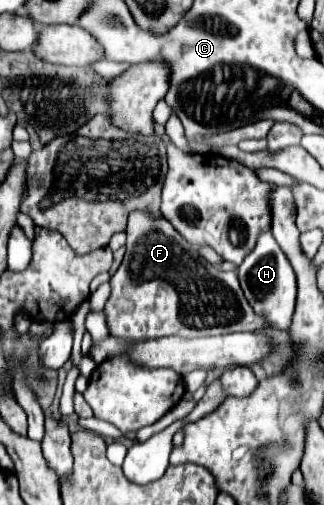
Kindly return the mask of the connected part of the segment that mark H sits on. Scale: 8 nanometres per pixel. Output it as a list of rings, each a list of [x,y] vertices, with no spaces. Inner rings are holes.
[[[264,233],[258,237],[258,245],[254,251],[244,259],[238,271],[240,287],[252,305],[254,313],[266,319],[268,327],[274,331],[286,331],[292,323],[294,313],[294,301],[296,301],[296,275],[292,271],[292,265],[280,245],[274,241],[272,233]]]

